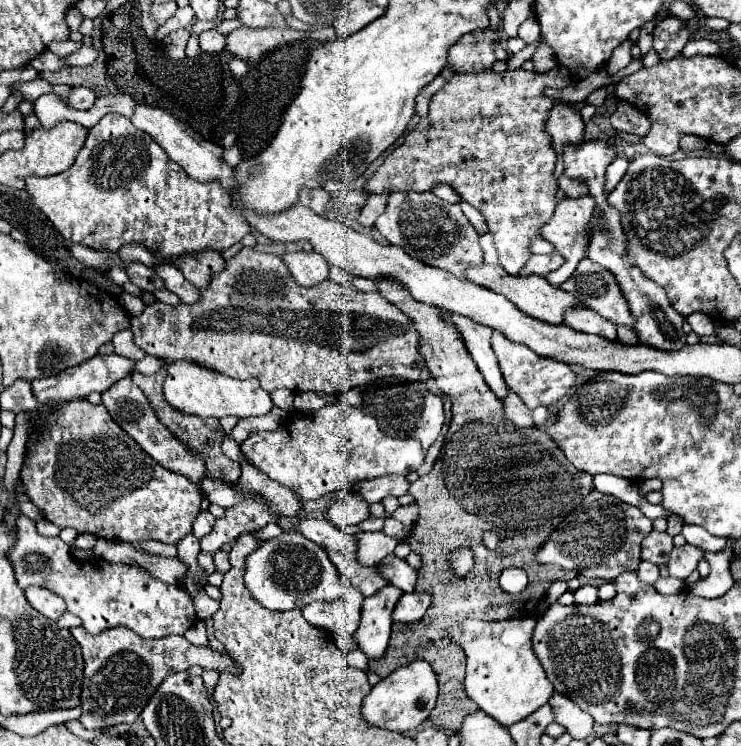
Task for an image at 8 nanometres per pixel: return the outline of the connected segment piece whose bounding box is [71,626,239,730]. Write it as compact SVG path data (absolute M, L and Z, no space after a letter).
M83 626L71 628L71 634L79 642L83 658L85 658L83 692L81 692L81 708L83 708L81 724L89 730L101 728L101 726L115 726L121 722L127 722L127 724L135 722L139 718L143 706L151 698L151 694L159 688L159 684L171 672L183 672L183 670L189 670L191 666L201 666L203 670L217 670L217 672L223 672L223 670L237 672L239 670L231 662L229 656L213 652L209 646L193 646L183 636L165 636L165 638L157 638L157 640L145 640L145 638L137 636L135 632L129 632L127 628L111 628L111 630L103 630L99 634L89 634Z

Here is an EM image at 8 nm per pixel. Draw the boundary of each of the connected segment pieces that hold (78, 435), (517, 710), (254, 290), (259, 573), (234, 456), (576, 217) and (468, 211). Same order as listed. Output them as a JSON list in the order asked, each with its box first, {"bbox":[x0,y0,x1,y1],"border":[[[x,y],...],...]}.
[{"bbox":[21,398,203,544],"border":[[[87,398],[73,400],[51,414],[39,438],[29,436],[27,458],[21,468],[21,484],[29,500],[59,528],[71,526],[79,534],[123,542],[159,540],[175,544],[181,536],[193,530],[193,520],[201,512],[203,500],[199,486],[157,464],[127,432],[123,432],[121,426],[115,424],[103,404],[91,404]]]},{"bbox":[449,618,553,728],"border":[[[467,618],[449,632],[451,640],[467,654],[465,692],[485,714],[505,728],[533,714],[539,706],[547,704],[549,694],[553,694],[553,684],[547,680],[531,650],[533,628],[535,618],[511,618],[499,622]]]},{"bbox":[131,248,425,394],"border":[[[243,248],[225,262],[225,268],[211,276],[207,288],[199,290],[195,304],[179,302],[177,306],[153,302],[143,314],[131,318],[135,344],[147,354],[163,358],[167,364],[175,360],[199,360],[209,368],[219,368],[235,378],[257,376],[267,392],[287,388],[297,392],[317,390],[325,394],[347,392],[369,380],[399,376],[419,380],[425,358],[419,352],[419,332],[413,320],[407,318],[395,304],[377,292],[361,292],[353,286],[339,286],[325,280],[313,288],[299,286],[281,256]]]},{"bbox":[245,532,349,610],"border":[[[285,532],[261,544],[261,548],[249,556],[245,584],[269,610],[291,610],[303,608],[315,600],[335,600],[349,586],[341,580],[337,566],[329,560],[327,552],[315,542],[301,538],[297,532]]]},{"bbox":[223,436,250,464],"border":[[[225,436],[225,440],[223,440],[223,454],[225,454],[225,456],[229,456],[229,458],[235,462],[246,462],[250,464],[250,461],[243,455],[241,450],[239,450],[237,442],[233,442],[233,440],[231,440],[231,436]]]},{"bbox":[541,196,595,286],"border":[[[565,196],[557,208],[555,208],[555,214],[553,214],[553,220],[549,220],[549,224],[545,224],[545,228],[541,230],[541,236],[545,240],[549,240],[559,252],[561,256],[565,258],[563,266],[555,272],[551,272],[547,276],[547,280],[553,284],[553,286],[561,286],[569,276],[571,272],[577,268],[579,260],[587,256],[587,248],[589,248],[589,242],[591,242],[591,224],[593,224],[593,216],[595,216],[595,198],[593,196],[579,196],[579,198],[571,198],[571,196]]]},{"bbox":[459,200,485,234],"border":[[[461,200],[461,202],[459,202],[459,206],[461,206],[463,214],[465,214],[465,216],[467,216],[467,218],[469,218],[473,224],[475,224],[477,232],[481,234],[481,232],[483,232],[483,226],[485,226],[485,220],[483,220],[483,216],[481,216],[481,214],[479,214],[479,212],[477,212],[477,210],[471,206],[471,204],[467,204],[465,200]]]}]

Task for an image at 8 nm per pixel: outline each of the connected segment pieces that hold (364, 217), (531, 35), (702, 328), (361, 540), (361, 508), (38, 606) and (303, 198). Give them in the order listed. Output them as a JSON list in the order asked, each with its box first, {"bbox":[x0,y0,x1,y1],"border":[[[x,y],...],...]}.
[{"bbox":[359,192,389,228],"border":[[[381,192],[381,194],[369,194],[367,196],[367,202],[361,210],[361,216],[359,216],[359,222],[361,226],[365,228],[371,228],[375,224],[375,220],[385,212],[387,208],[387,202],[389,202],[389,192]]]},{"bbox":[518,16,540,43],"border":[[[534,16],[529,17],[519,27],[518,36],[526,43],[532,43],[540,36],[540,26]]]},{"bbox":[685,312,717,338],"border":[[[693,312],[693,314],[685,316],[685,320],[691,324],[693,332],[695,332],[699,338],[701,338],[701,336],[711,336],[711,334],[715,334],[715,330],[717,330],[715,320],[709,318],[707,314],[701,314],[701,312]]]},{"bbox":[357,532,397,566],"border":[[[357,532],[357,558],[365,566],[377,566],[385,556],[393,552],[397,540],[383,532]]]},{"bbox":[327,492,371,526],"border":[[[353,492],[345,500],[335,502],[327,510],[327,516],[337,526],[355,526],[355,524],[359,524],[371,516],[369,506],[371,506],[369,502],[365,502],[357,492]]]},{"bbox":[25,586,65,620],"border":[[[29,586],[29,588],[25,588],[25,596],[27,596],[29,604],[37,612],[41,612],[43,616],[47,616],[49,620],[57,620],[65,612],[65,602],[57,594],[49,592],[47,588]]]},{"bbox":[299,188,329,214],"border":[[[303,188],[301,190],[301,196],[299,196],[299,202],[307,208],[311,208],[313,212],[317,214],[323,214],[325,212],[325,206],[329,202],[329,192],[325,188],[315,188],[315,190],[309,190],[309,188]]]}]

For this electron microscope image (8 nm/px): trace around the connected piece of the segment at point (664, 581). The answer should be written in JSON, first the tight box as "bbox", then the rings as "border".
{"bbox":[655,577,685,595],"border":[[[660,577],[656,584],[655,589],[664,595],[676,594],[685,588],[682,580],[673,577]]]}

